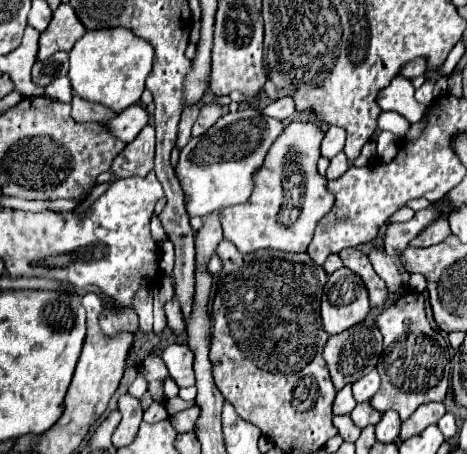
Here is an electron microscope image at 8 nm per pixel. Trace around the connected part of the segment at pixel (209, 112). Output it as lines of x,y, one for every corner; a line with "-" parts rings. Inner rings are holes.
216,103
202,105
200,113
198,113
198,119
192,125
192,137
202,135
204,131
208,131
220,119
220,115
222,115
222,107
220,105
216,105

